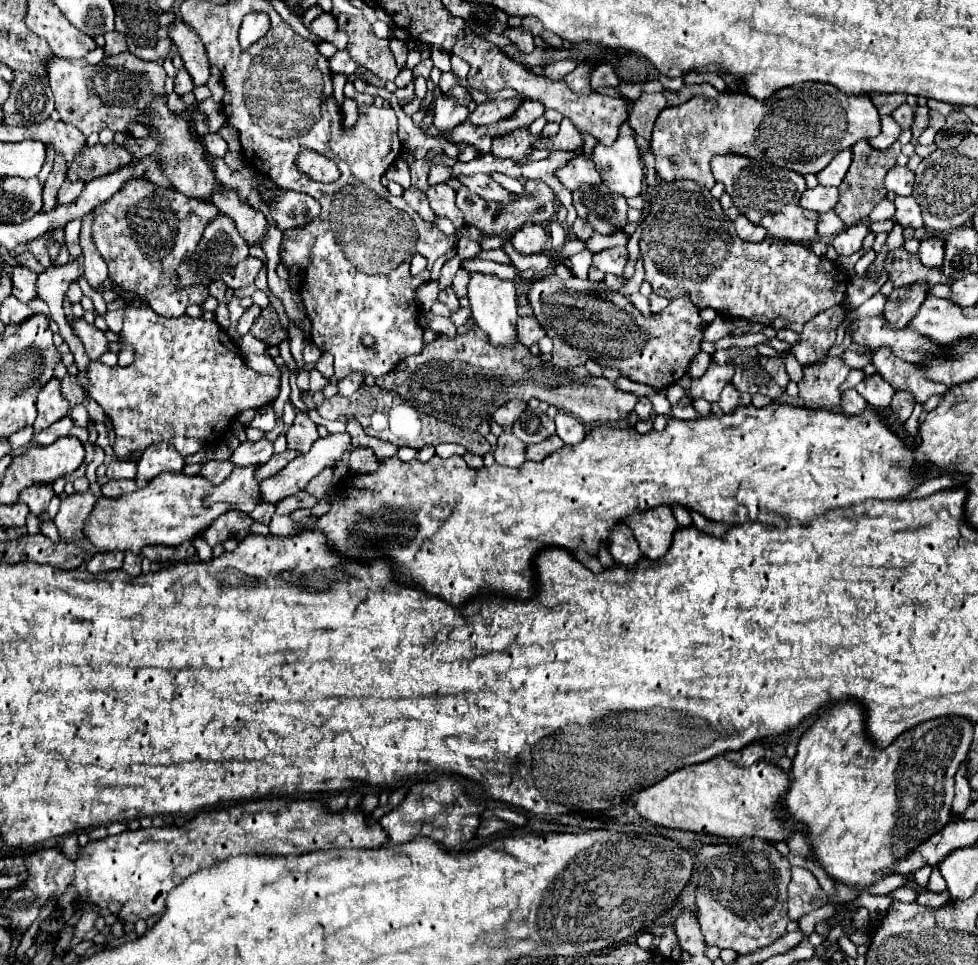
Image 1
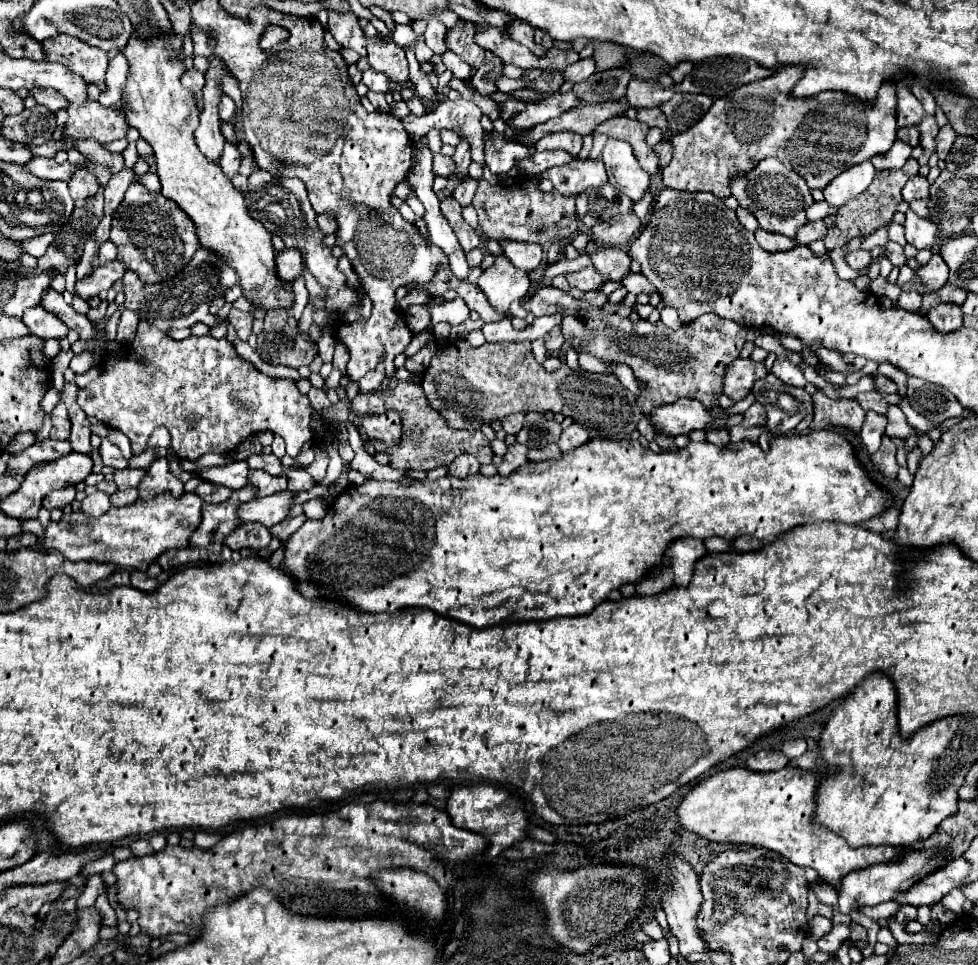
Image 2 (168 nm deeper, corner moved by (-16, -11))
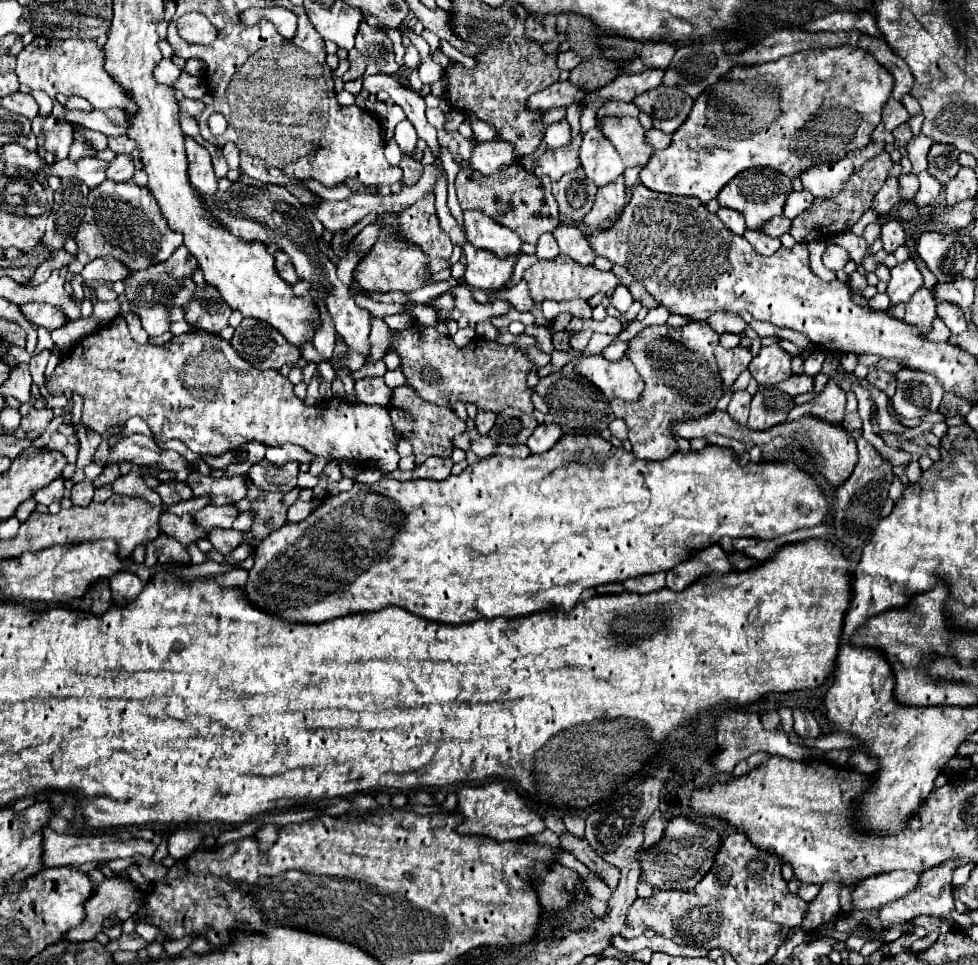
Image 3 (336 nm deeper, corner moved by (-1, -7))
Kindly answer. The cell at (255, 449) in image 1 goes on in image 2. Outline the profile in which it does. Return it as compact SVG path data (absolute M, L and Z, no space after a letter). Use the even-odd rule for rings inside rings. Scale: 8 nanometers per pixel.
M232 462L226 466L214 466L214 468L200 470L198 476L206 482L224 484L224 486L236 490L236 488L244 488L248 484L250 472L252 472L252 468L248 466L248 462Z

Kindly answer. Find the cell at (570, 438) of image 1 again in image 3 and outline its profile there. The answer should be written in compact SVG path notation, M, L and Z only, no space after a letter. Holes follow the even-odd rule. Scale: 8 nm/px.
M539 424L527 440L527 448L531 454L543 454L545 450L553 448L553 444L561 438L561 428L557 424Z

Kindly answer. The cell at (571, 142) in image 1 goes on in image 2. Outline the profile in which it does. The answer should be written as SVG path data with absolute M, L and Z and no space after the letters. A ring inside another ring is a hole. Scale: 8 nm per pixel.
M546 150L546 152L532 152L532 156L518 160L516 166L520 166L526 174L536 174L536 172L544 172L552 166L562 166L572 162L576 156L564 150Z

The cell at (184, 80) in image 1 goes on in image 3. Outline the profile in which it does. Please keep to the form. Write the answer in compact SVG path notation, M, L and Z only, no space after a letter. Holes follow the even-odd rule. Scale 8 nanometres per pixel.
M163 58L163 60L157 64L157 68L155 68L155 78L157 78L157 82L167 84L167 86L175 84L177 78L179 78L179 74L181 74L181 70L179 70L169 58Z

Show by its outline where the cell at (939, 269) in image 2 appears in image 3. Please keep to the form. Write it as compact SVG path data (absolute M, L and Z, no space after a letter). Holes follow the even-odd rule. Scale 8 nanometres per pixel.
M913 260L897 264L891 270L891 280L887 284L887 296L891 298L891 306L907 304L909 298L923 286L921 272Z

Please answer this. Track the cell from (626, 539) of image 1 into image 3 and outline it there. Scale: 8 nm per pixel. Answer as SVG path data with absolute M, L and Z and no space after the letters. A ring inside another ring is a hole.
M665 572L629 578L629 580L623 582L623 586L625 586L625 590L639 592L639 594L647 594L647 592L653 592L653 590L661 590L661 588L665 588Z

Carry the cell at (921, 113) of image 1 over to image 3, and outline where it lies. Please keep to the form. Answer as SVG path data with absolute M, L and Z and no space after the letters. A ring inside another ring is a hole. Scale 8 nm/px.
M907 124L897 126L897 128L893 130L893 136L895 136L895 142L893 142L895 148L905 148L905 146L909 144L909 140L913 138L913 134L909 132L909 126L907 126Z

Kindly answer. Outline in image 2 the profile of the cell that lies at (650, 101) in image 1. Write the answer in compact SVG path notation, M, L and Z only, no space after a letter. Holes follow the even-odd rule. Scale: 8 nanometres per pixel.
M640 108L638 116L640 122L646 122L648 126L658 126L662 130L664 140L670 140L670 132L668 132L668 120L666 116L660 112L660 108Z

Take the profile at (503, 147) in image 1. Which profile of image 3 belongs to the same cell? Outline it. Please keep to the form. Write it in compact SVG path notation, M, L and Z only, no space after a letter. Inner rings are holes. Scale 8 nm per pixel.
M451 132L451 136L457 140L457 144L459 144L459 154L461 154L461 158L463 160L467 160L469 158L469 152L473 152L473 144L477 144L477 140L465 140L459 132Z

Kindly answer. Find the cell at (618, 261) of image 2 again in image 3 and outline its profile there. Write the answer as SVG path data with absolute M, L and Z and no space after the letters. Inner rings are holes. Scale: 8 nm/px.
M559 224L553 230L553 236L555 236L557 244L559 244L561 254L567 254L569 258L573 258L575 262L579 262L583 266L593 264L595 252L589 250L589 244L585 244L585 234L581 234L579 228Z

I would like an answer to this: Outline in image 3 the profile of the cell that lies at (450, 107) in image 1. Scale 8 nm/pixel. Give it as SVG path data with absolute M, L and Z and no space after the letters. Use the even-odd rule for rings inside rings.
M433 164L425 166L425 172L421 176L421 180L413 186L403 186L401 192L397 194L389 194L389 196L371 196L371 194L351 194L347 200L341 200L341 202L327 202L323 200L319 206L315 206L315 214L317 218L321 220L321 224L325 226L325 230L329 230L331 234L335 232L341 232L341 230L349 230L353 224L361 222L367 214L383 214L383 212L401 212L401 208L417 202L421 196L433 192L433 184L437 180L437 168Z

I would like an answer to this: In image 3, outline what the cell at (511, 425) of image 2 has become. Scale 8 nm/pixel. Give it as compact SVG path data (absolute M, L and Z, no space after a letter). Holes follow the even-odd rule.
M479 410L477 416L475 416L475 420L473 420L477 432L479 432L479 434L487 434L487 432L493 428L495 418L497 418L497 414L493 414L493 412L489 412L489 410Z

